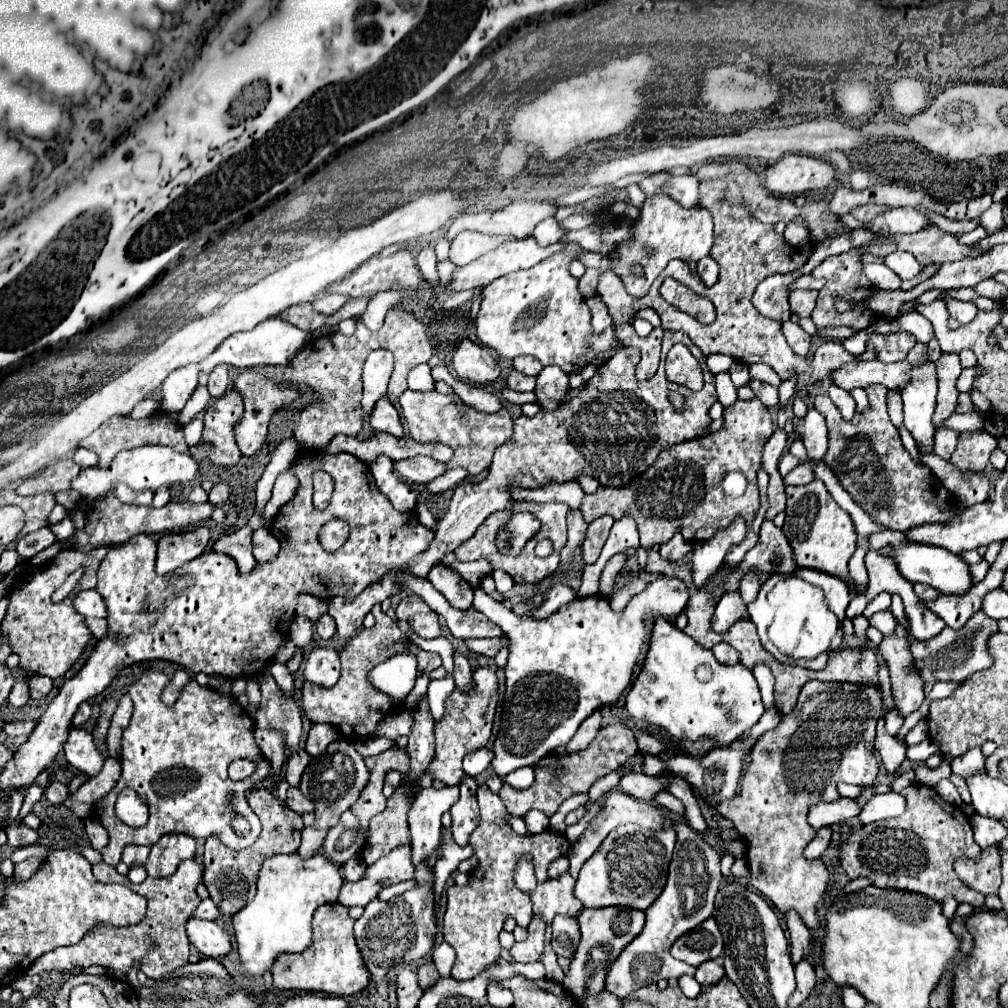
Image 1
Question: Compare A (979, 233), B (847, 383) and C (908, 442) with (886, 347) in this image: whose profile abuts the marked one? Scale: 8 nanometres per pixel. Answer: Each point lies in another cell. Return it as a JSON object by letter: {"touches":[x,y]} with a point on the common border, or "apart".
{"A":"apart","B":{"touches":[890,362]},"C":"apart"}

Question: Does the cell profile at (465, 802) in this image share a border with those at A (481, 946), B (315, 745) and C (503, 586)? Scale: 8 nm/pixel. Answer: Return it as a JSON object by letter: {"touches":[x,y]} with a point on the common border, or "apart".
{"A":{"touches":[479,812]},"B":"apart","C":"apart"}

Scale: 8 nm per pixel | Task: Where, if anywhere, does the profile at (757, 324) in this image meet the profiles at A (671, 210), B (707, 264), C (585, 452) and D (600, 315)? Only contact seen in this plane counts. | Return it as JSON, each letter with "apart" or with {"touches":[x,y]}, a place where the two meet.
{"A":{"touches":[624,285]},"B":{"touches":[716,277]},"C":{"touches":[690,338]},"D":{"touches":[606,306]}}

